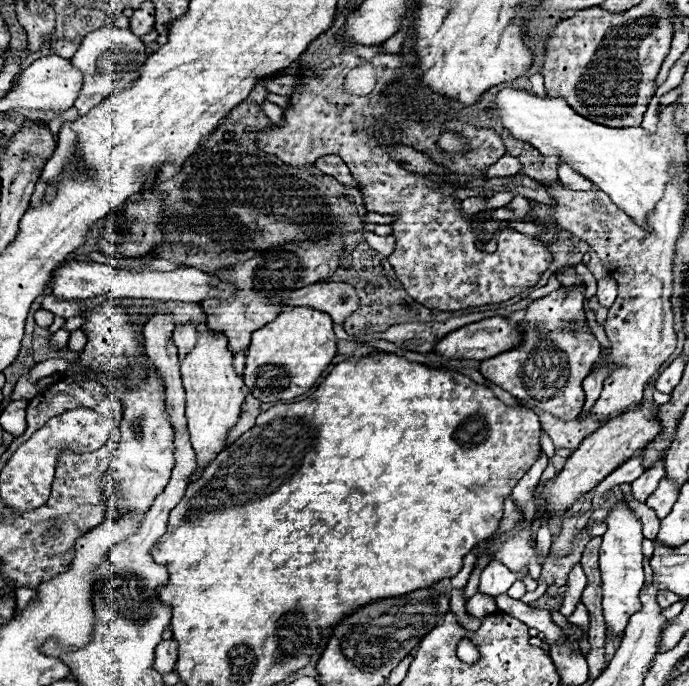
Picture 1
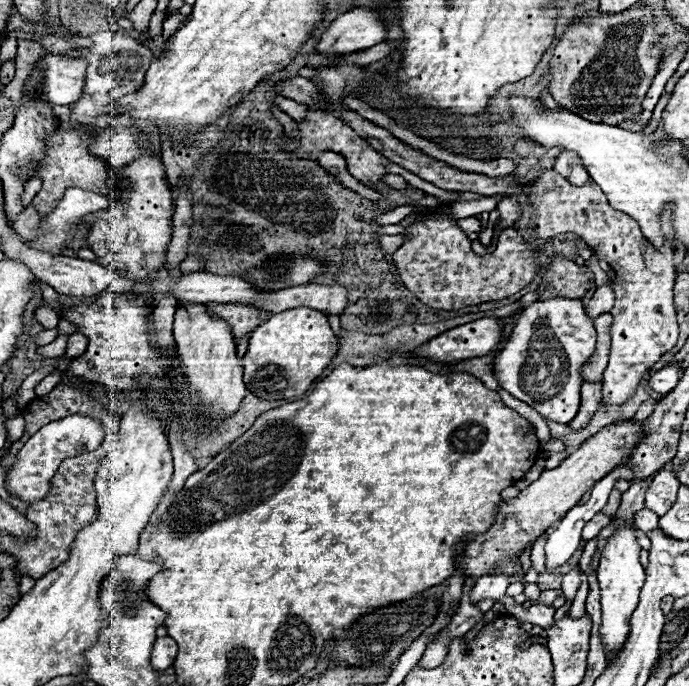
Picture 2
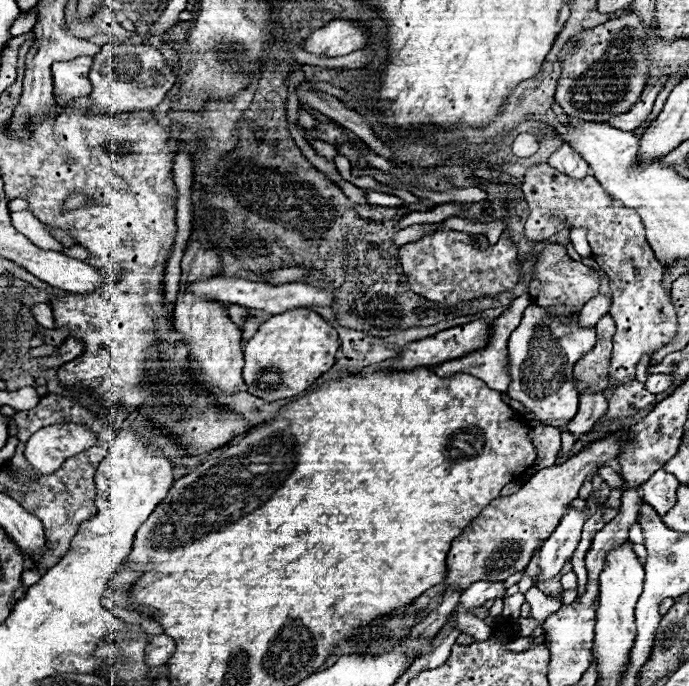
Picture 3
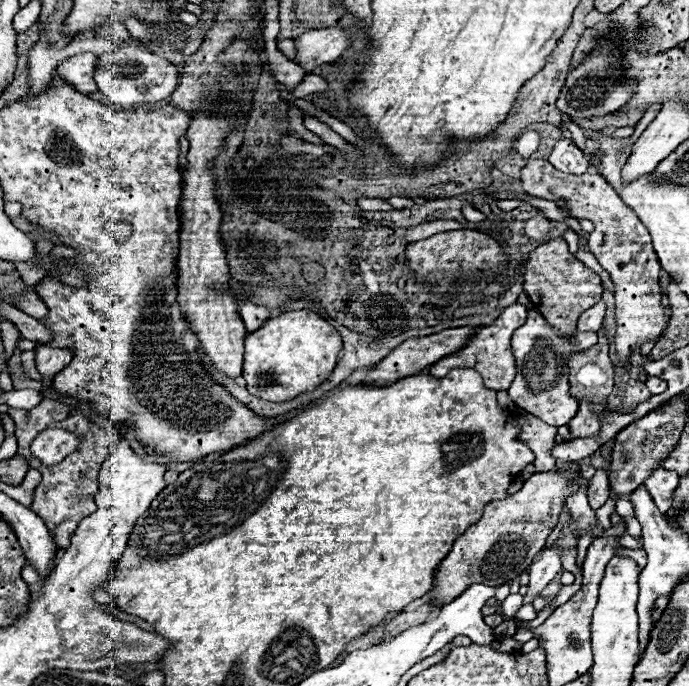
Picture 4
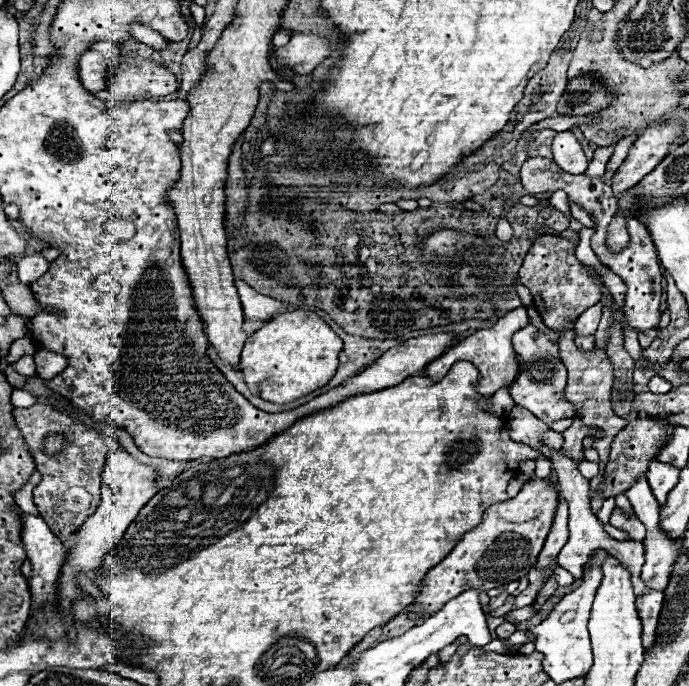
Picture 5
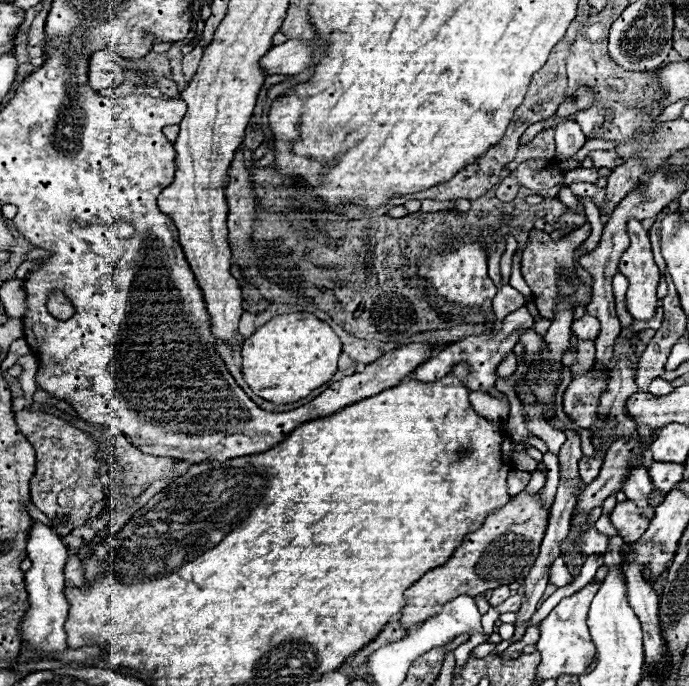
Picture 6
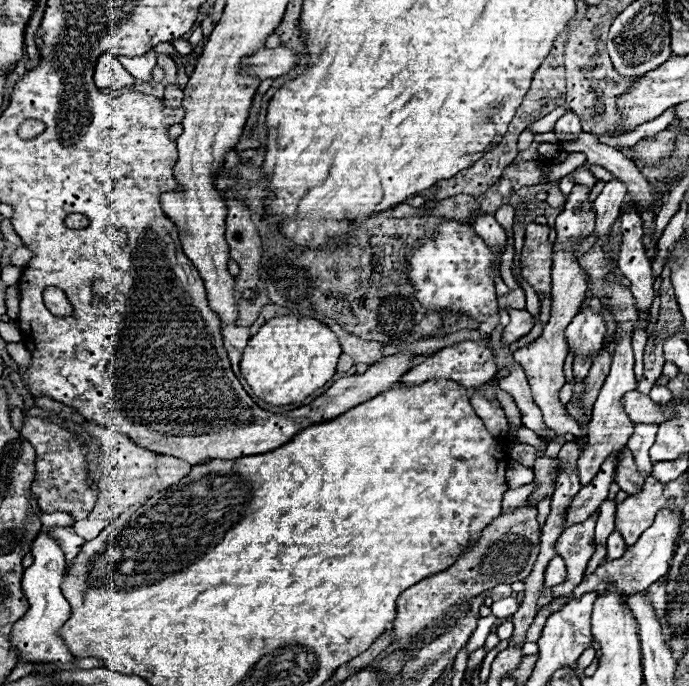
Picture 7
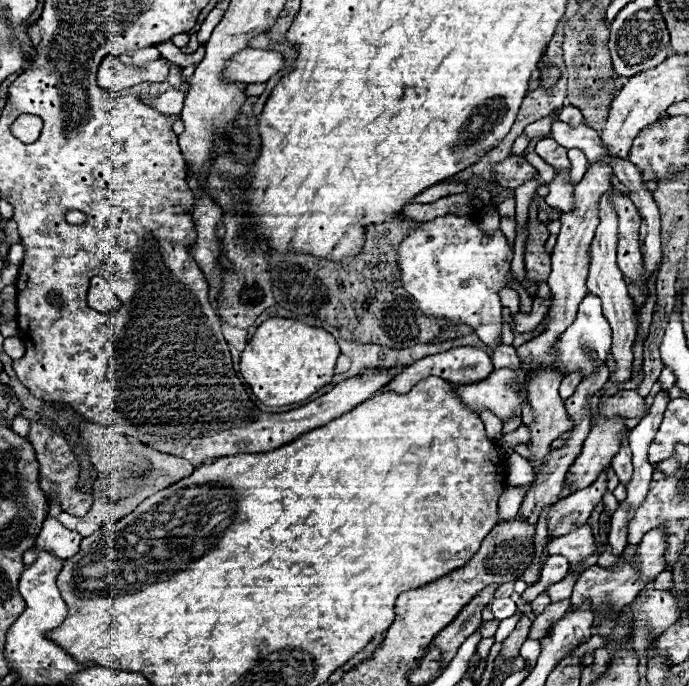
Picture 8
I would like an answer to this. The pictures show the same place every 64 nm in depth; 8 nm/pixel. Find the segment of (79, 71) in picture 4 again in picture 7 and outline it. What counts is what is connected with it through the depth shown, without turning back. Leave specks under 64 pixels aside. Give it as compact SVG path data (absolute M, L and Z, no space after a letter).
M106 52L98 62L96 62L96 70L94 70L94 84L96 88L104 90L104 88L124 88L134 84L136 78L130 76L122 64L118 62L118 56L114 56L112 52Z

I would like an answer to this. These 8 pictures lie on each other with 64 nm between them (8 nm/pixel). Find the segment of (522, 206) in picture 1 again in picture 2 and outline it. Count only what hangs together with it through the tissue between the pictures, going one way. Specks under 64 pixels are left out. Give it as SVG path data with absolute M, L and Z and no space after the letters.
M504 198L504 200L498 204L498 210L500 210L500 220L498 220L496 226L498 226L500 230L512 226L512 224L520 218L520 214L522 214L522 206L520 206L520 202L518 202L516 198Z

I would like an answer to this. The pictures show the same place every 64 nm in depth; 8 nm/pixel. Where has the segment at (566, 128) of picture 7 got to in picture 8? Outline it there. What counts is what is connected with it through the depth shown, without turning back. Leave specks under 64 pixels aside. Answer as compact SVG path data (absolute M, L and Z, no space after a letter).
M562 106L562 112L560 112L560 116L558 116L560 120L564 120L566 124L570 124L572 128L576 128L578 124L582 124L584 122L584 118L582 118L582 112L578 112L578 108L574 108L574 106Z

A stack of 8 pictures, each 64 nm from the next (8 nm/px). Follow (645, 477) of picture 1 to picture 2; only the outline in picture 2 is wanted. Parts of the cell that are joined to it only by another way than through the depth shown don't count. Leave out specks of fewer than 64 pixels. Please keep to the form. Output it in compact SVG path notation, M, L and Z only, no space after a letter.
M656 474L648 476L646 480L636 480L636 482L632 482L630 490L622 494L622 504L620 504L618 512L616 512L616 520L622 520L622 522L624 522L624 520L626 520L626 522L632 522L632 520L634 520L634 512L640 510L640 508L644 508L644 496L646 496L646 490L650 488L654 476L656 476Z

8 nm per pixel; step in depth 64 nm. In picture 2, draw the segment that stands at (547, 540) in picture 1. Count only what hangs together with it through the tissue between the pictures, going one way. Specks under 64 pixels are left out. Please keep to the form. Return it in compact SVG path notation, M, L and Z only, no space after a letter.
M546 533L542 534L531 548L530 559L532 563L532 568L534 568L538 574L540 574L545 569L545 551L544 546L547 541L548 535Z

